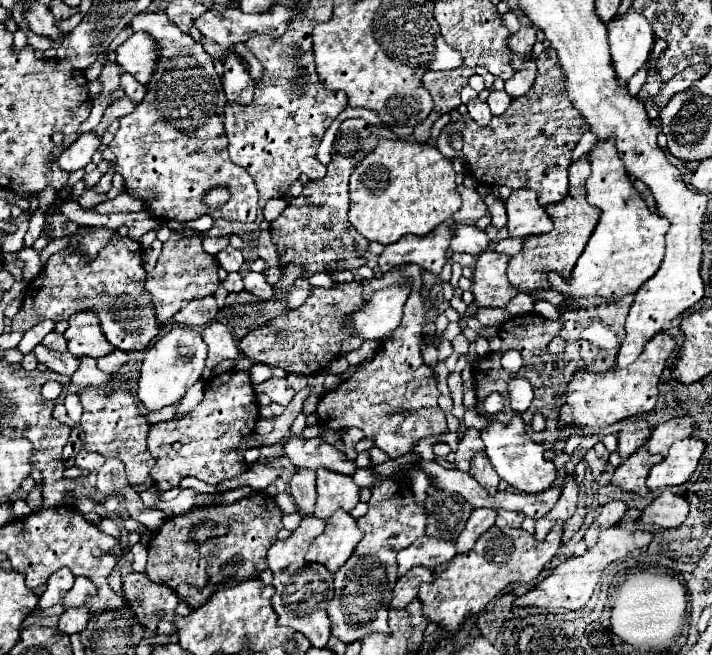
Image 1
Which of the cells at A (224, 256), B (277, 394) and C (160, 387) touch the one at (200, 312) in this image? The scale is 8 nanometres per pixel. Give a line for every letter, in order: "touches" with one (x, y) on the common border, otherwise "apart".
A: apart
B: apart
C: touches (185, 325)

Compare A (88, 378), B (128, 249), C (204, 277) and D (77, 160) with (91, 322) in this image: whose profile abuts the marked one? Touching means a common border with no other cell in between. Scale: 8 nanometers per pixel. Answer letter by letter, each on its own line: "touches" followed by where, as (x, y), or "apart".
A: touches (87, 357)
B: touches (99, 322)
C: apart
D: apart

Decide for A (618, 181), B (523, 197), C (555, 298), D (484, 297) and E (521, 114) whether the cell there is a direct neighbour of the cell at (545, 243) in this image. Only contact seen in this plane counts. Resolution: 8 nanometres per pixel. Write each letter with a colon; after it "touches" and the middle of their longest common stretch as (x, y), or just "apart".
A: touches (589, 235)
B: touches (546, 232)
C: touches (541, 289)
D: touches (508, 278)
E: touches (567, 191)

